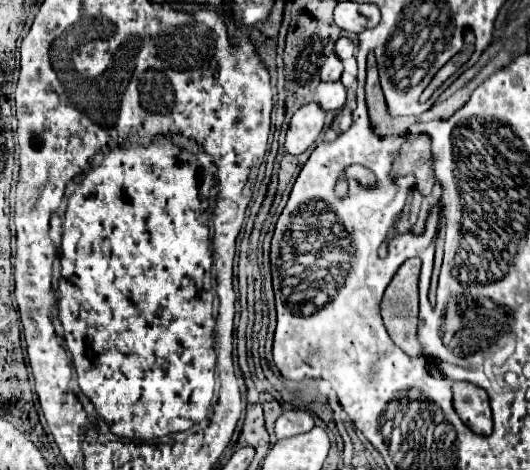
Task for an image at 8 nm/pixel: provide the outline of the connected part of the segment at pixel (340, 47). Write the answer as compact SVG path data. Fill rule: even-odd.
M339 38L339 40L335 42L335 48L333 48L333 52L335 52L341 60L351 58L351 56L353 56L353 50L355 50L355 44L353 44L349 38Z

